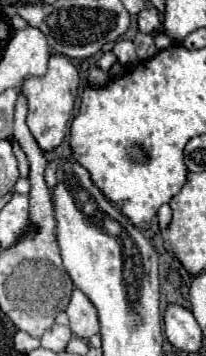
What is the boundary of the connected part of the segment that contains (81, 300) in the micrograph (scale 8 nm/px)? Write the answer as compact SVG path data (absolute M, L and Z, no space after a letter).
M79 288L73 290L71 302L65 312L69 316L69 326L71 326L73 334L77 334L79 338L89 340L93 334L99 332L97 308L93 306L93 302L89 302L89 298Z

